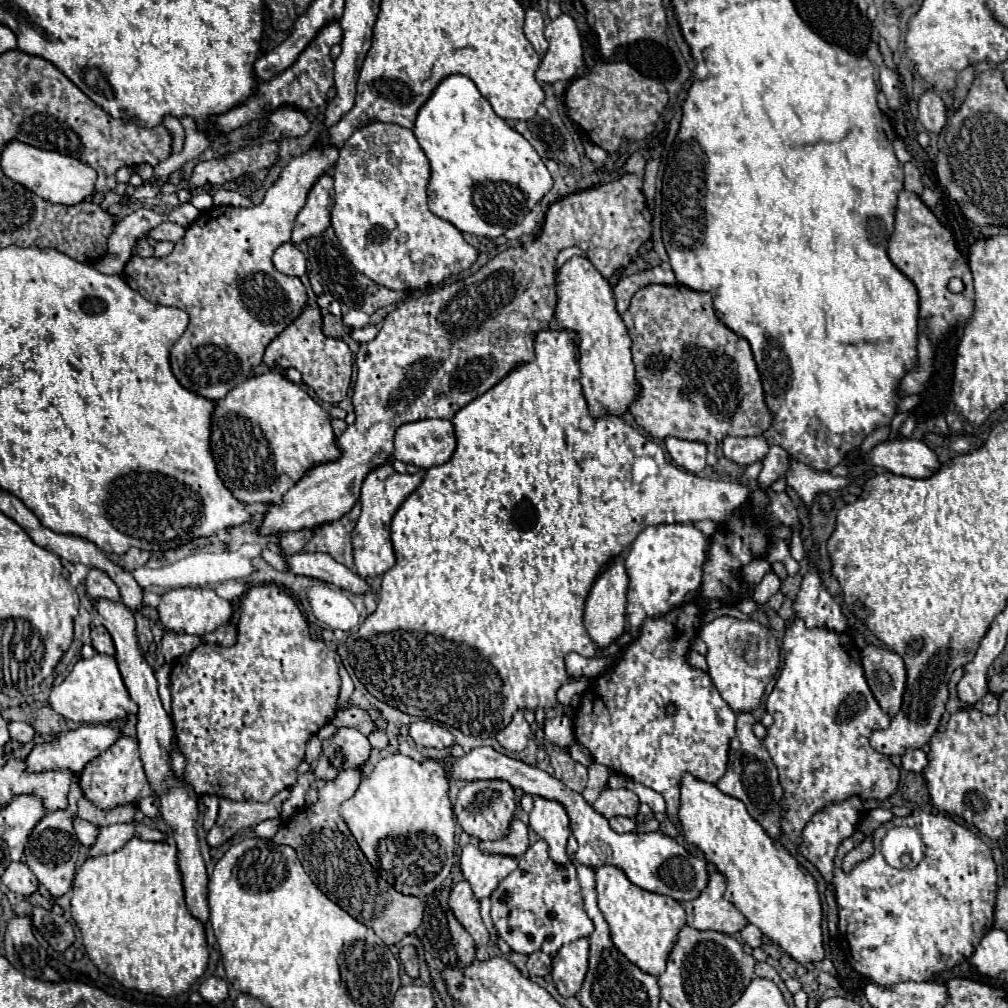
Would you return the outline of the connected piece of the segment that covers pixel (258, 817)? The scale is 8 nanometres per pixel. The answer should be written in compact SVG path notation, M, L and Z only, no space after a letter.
M289 789L279 791L271 801L257 803L257 801L233 801L233 799L219 799L219 817L217 823L207 833L207 843L211 847L227 843L239 829L255 827L265 819L275 819L281 815L281 803L289 797Z

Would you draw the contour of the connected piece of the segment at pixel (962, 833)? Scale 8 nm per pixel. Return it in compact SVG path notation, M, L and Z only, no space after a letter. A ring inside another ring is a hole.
M915 811L909 817L893 817L889 823L881 825L871 835L875 853L869 859L857 863L853 871L845 873L841 869L843 857L863 837L865 835L861 831L855 831L851 837L847 837L847 841L839 845L833 877L839 905L839 931L847 941L851 967L865 979L871 979L881 987L893 987L903 981L933 981L939 971L951 969L969 959L983 935L993 927L993 907L997 895L997 869L991 857L991 849L981 841L981 837L969 831L967 827L957 825L953 819L945 815ZM895 825L907 825L921 833L921 839L925 843L925 855L923 861L913 869L895 869L887 865L887 861L881 855L881 839L885 837L887 829ZM943 953L951 957L947 963L939 961Z

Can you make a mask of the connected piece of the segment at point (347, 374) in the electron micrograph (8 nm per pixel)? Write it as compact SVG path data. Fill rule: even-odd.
M307 305L303 313L283 331L279 337L275 337L263 357L263 363L271 369L289 369L295 367L303 375L303 383L311 387L321 401L339 403L351 385L351 351L341 339L325 337L321 331L322 316L317 307Z

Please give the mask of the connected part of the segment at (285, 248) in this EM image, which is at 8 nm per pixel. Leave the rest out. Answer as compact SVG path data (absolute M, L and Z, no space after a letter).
M283 243L277 247L277 251L273 253L273 265L285 275L301 277L303 273L307 273L305 257L293 243Z

